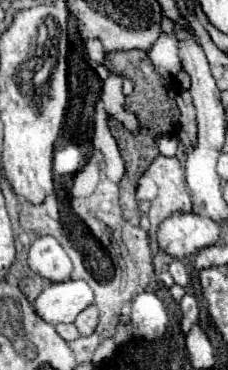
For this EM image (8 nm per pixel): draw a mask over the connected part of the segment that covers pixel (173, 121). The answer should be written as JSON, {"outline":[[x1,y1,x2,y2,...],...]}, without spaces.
{"outline":[[118,51,118,53,110,53,108,59,112,59,110,63,106,61,106,65,114,67,114,69,122,69,122,75,130,77,136,85,134,91,126,97,126,109,132,111,138,119,138,129,136,131,128,131,120,121,116,119,108,119,108,127,112,137,118,143,118,149,122,153,122,159,126,163,126,173,120,181,120,207,124,213,124,219,130,221,132,225,140,223,140,211,138,211,138,201,136,201,136,185,138,179,146,173,146,169,150,167,150,161,154,161,154,157,160,155,158,151,158,139,172,133,178,125,178,117,180,117,180,109,176,105,176,97,178,97,178,89,180,85,176,81,168,81,164,77,160,77,154,69,152,63,148,59,148,55,144,51]]}

